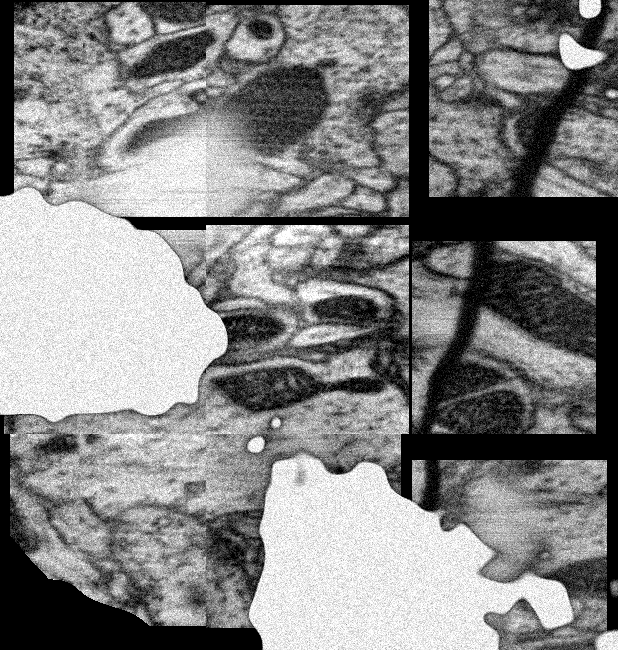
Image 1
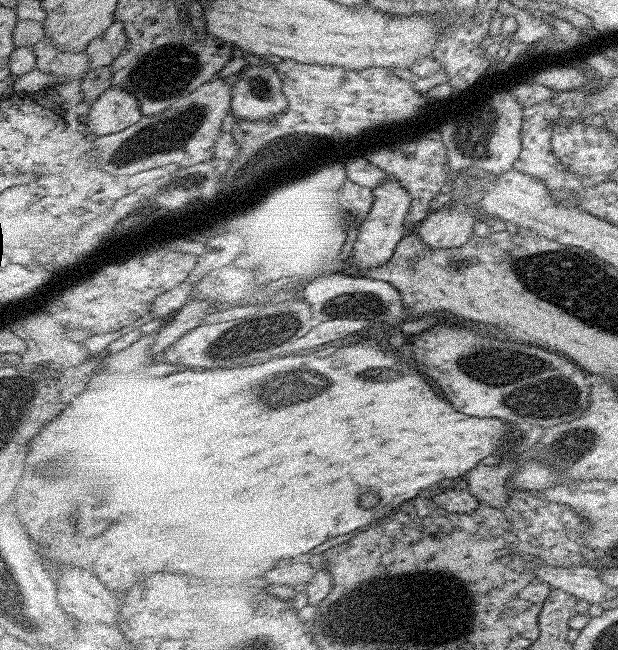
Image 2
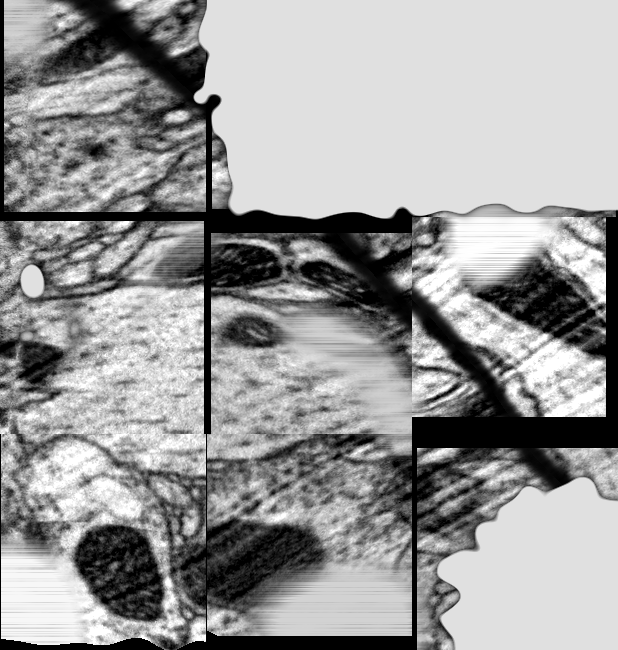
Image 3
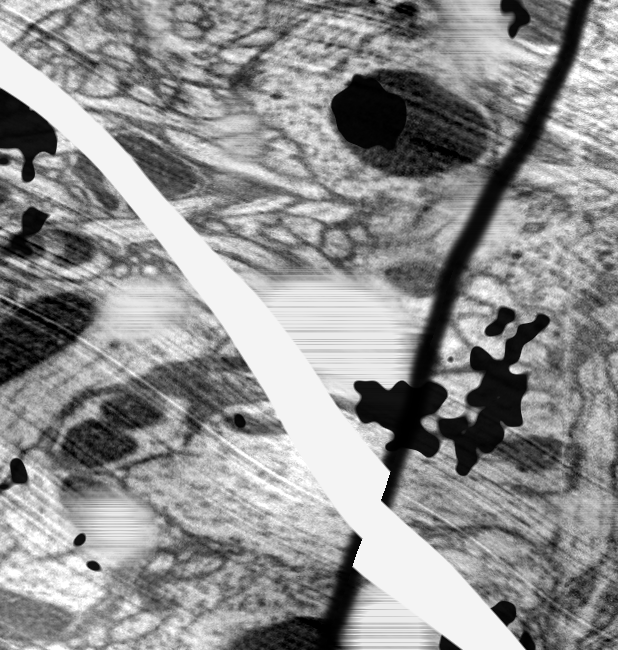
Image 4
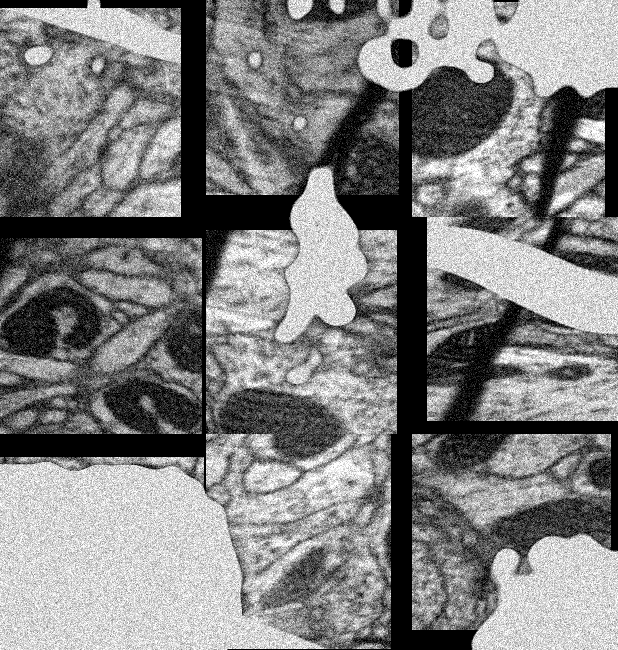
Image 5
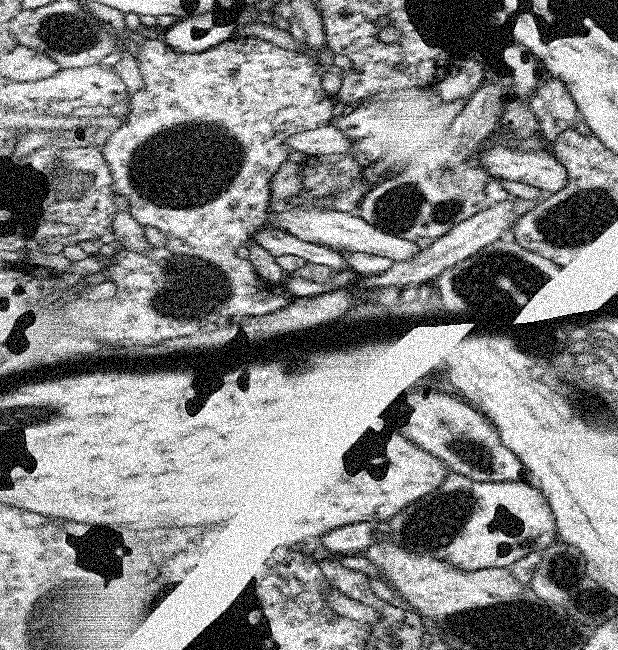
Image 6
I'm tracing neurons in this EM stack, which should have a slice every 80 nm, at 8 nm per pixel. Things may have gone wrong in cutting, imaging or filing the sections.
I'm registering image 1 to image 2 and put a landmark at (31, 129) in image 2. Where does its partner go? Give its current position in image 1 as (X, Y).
(42, 37)

